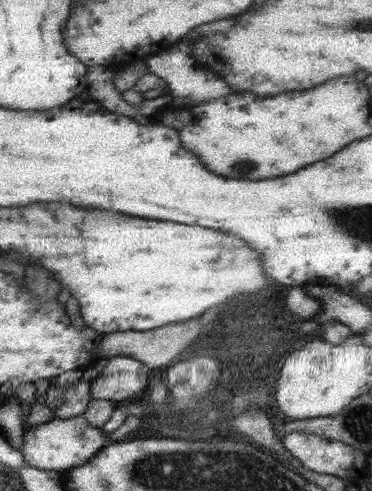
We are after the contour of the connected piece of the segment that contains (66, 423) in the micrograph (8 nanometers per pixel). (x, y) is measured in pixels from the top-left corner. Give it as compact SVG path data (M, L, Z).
M83 415L65 420L53 418L24 431L21 454L23 460L42 471L64 473L75 466L83 465L107 444L106 435L97 427L91 427Z

